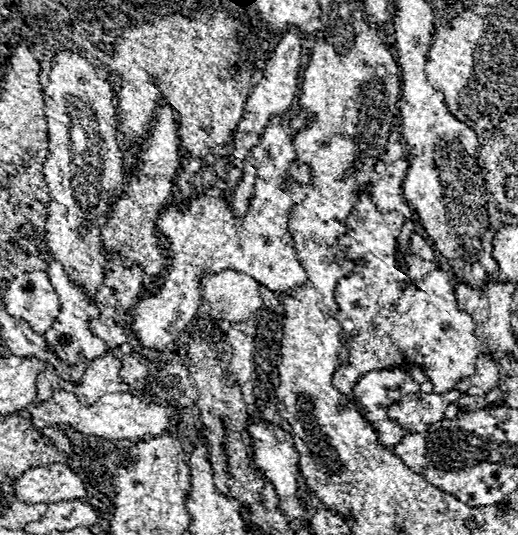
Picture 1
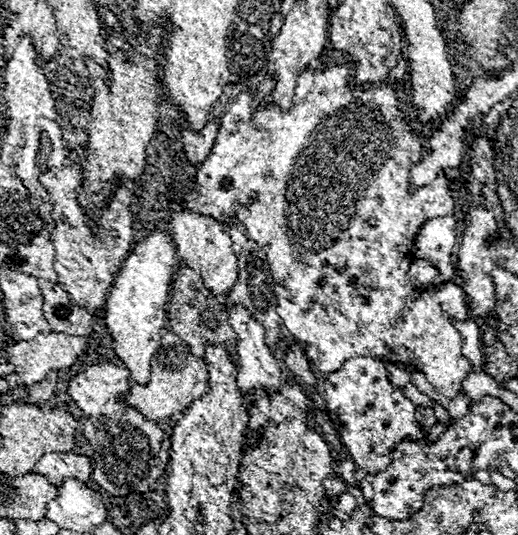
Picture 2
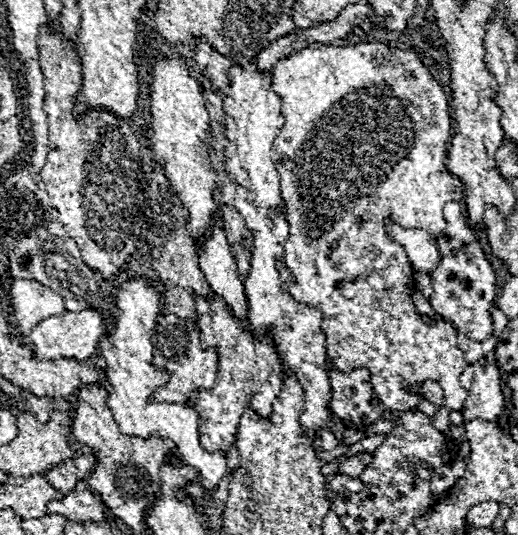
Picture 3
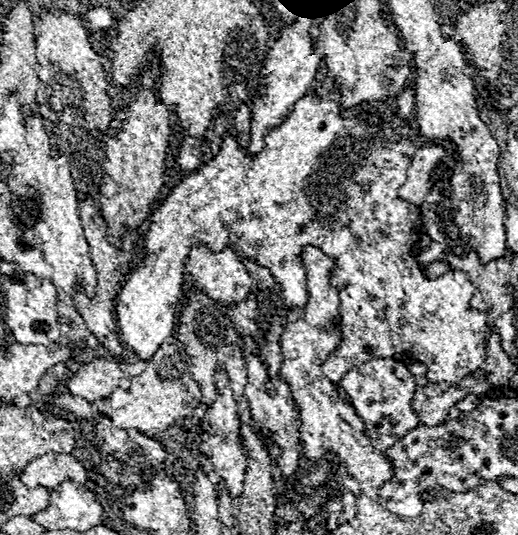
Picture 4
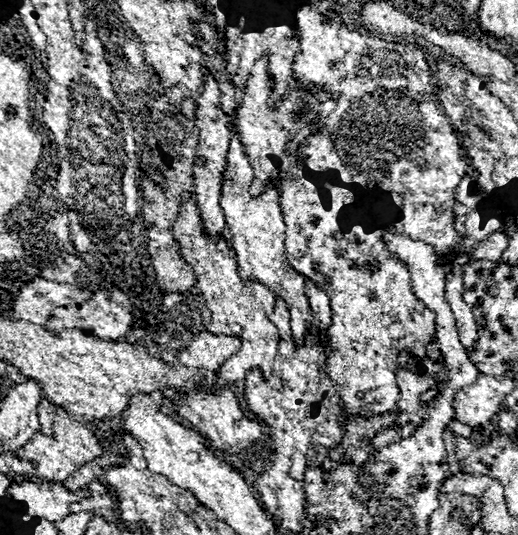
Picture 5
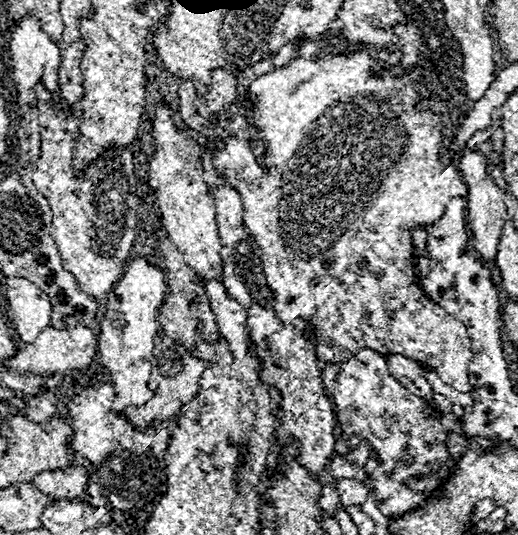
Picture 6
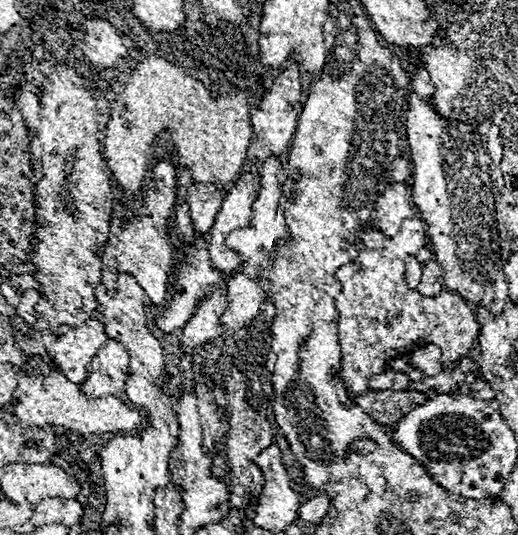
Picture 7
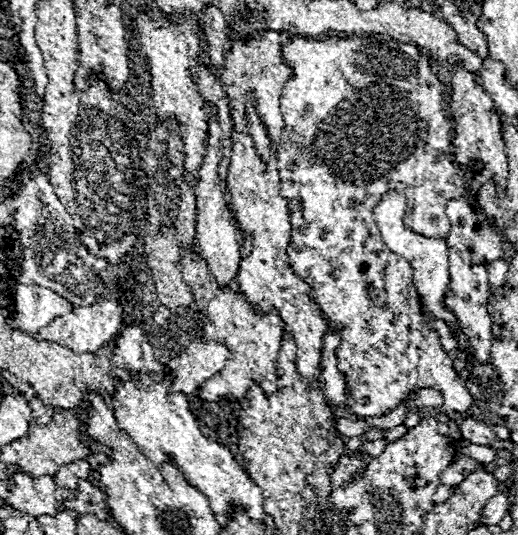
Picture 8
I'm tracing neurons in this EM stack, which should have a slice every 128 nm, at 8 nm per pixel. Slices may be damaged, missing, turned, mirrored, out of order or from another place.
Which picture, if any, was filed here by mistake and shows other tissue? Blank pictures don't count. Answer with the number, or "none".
none

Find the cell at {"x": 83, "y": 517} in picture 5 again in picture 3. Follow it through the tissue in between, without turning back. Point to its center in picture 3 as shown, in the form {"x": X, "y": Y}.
{"x": 49, "y": 531}

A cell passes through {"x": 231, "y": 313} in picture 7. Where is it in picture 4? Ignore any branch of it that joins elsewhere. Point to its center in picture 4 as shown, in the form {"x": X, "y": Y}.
{"x": 221, "y": 275}

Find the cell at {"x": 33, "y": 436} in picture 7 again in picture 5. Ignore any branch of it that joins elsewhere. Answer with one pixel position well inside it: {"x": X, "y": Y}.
{"x": 76, "y": 442}

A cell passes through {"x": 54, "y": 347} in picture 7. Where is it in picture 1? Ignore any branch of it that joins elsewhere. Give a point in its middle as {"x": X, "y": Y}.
{"x": 71, "y": 339}

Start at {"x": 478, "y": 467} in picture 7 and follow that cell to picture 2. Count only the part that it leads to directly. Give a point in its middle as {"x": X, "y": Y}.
{"x": 493, "y": 435}

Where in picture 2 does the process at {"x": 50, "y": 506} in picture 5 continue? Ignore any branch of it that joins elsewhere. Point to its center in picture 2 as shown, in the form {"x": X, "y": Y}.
{"x": 4, "y": 497}

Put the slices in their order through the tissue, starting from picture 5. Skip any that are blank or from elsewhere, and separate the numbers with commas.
5, 8, 3, 6, 2, 4, 1, 7

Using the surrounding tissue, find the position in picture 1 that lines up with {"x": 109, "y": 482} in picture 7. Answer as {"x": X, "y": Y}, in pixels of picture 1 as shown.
{"x": 114, "y": 484}

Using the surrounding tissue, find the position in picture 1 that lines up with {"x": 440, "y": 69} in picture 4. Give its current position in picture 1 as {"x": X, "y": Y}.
{"x": 428, "y": 66}

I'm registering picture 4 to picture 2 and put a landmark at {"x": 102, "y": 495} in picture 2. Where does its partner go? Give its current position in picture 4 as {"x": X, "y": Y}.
{"x": 102, "y": 497}

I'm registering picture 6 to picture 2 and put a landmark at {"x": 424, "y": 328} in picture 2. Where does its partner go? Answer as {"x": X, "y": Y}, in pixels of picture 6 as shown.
{"x": 435, "y": 323}

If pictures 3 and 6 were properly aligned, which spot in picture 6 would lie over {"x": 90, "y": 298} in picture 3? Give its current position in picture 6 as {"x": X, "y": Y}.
{"x": 90, "y": 304}

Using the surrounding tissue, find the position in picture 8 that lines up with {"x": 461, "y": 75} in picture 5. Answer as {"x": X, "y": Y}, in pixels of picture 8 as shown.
{"x": 460, "y": 77}

